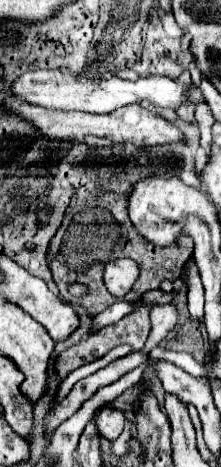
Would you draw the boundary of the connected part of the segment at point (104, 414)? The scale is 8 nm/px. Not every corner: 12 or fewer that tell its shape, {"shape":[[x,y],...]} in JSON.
{"shape":[[111,408],[95,414],[99,434],[117,440],[125,426],[125,414]]}

